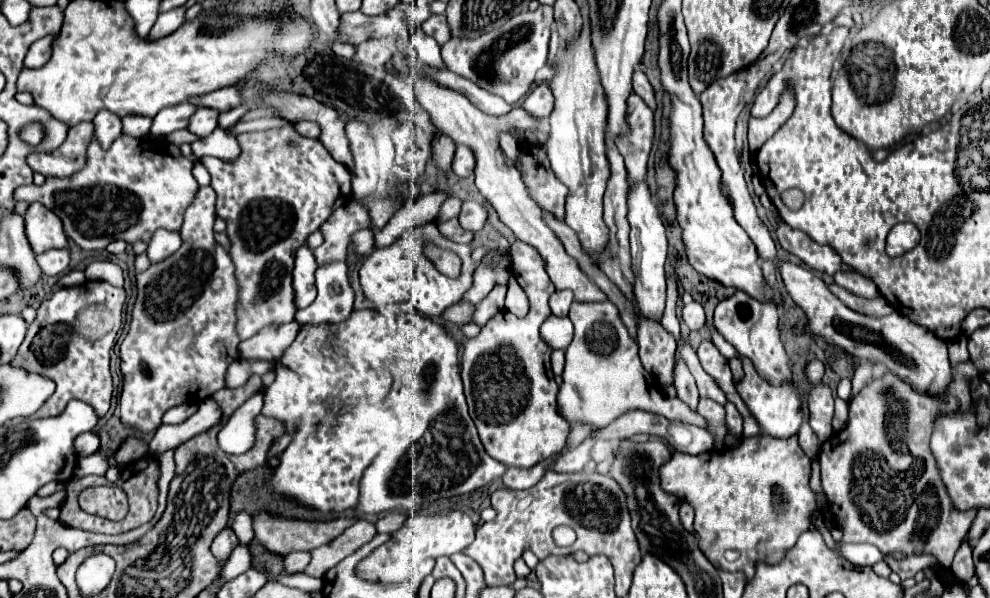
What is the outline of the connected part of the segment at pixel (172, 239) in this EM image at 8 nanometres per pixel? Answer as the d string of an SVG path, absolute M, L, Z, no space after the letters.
M158 230L152 240L148 242L148 258L152 264L158 264L160 260L166 260L168 256L172 256L172 252L176 252L180 248L182 240L178 232L168 232L168 230Z

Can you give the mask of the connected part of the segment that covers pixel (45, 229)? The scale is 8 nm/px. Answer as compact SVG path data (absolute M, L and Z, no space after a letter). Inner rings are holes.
M34 202L26 210L24 220L26 220L26 234L30 246L36 254L46 252L48 248L64 248L64 250L70 248L68 238L64 236L62 222L52 210Z

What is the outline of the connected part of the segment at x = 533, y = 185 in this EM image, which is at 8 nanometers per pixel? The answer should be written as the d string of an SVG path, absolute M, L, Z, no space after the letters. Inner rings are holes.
M522 144L522 180L530 192L530 196L538 202L542 210L554 212L556 218L564 220L564 198L566 198L566 186L556 180L556 176L550 170L546 152L536 146Z

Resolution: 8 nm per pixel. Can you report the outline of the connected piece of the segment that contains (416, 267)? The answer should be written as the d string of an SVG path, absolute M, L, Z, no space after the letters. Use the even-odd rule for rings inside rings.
M434 222L406 230L400 238L396 238L388 248L374 250L368 260L360 268L360 284L364 290L364 296L374 304L392 304L392 302L412 302L420 312L428 316L440 316L444 308L458 302L464 292L472 286L472 274L476 264L470 258L472 248L468 244L456 244L446 240ZM424 240L434 240L436 246L456 252L462 258L462 272L458 278L448 278L444 274L438 274L432 260L424 256Z

